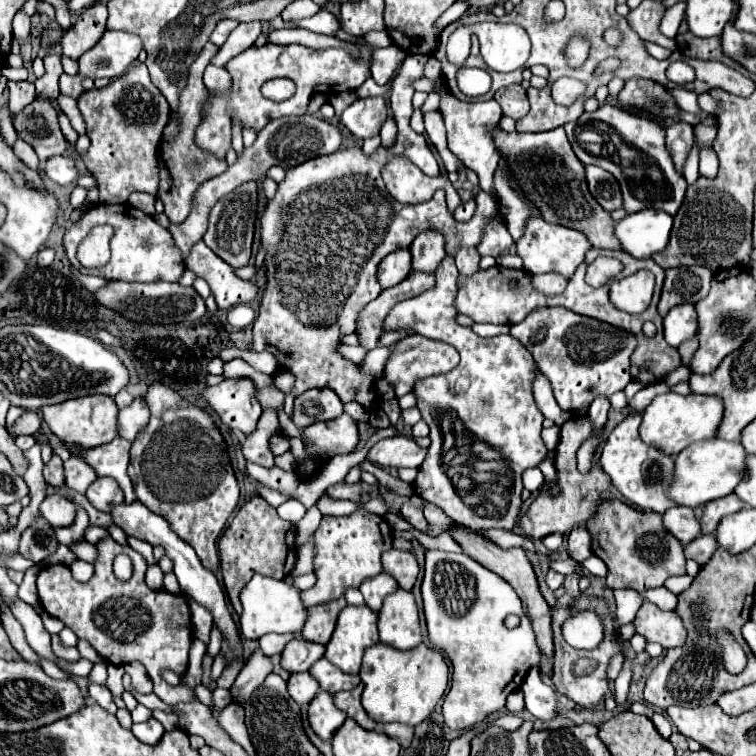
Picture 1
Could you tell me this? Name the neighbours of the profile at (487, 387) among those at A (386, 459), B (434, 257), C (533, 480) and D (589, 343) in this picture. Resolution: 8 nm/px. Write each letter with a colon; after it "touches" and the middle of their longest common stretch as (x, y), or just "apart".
A: touches (424, 458)
B: touches (439, 264)
C: touches (522, 473)
D: touches (525, 347)

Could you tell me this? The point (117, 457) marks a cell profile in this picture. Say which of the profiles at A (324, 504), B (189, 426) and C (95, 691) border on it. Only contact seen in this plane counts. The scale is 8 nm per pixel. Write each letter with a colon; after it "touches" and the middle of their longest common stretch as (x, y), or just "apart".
A: apart
B: touches (128, 473)
C: apart

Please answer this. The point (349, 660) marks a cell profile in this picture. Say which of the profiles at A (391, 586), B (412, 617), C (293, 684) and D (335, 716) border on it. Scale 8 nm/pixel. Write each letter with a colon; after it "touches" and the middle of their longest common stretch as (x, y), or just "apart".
A: touches (370, 608)
B: touches (377, 627)
C: apart
D: apart

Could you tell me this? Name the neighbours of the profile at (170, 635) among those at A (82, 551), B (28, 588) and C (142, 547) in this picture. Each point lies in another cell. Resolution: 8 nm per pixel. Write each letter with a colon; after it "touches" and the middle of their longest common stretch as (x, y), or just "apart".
A: touches (97, 553)
B: touches (36, 587)
C: touches (140, 554)

